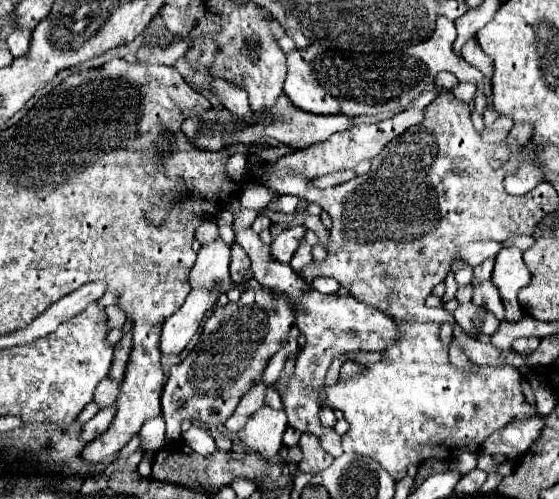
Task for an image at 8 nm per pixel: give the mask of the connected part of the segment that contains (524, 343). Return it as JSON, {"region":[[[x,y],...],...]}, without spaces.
{"region":[[[518,338],[512,344],[512,350],[520,352],[520,354],[530,354],[532,350],[538,348],[538,344],[540,344],[540,338]]]}

